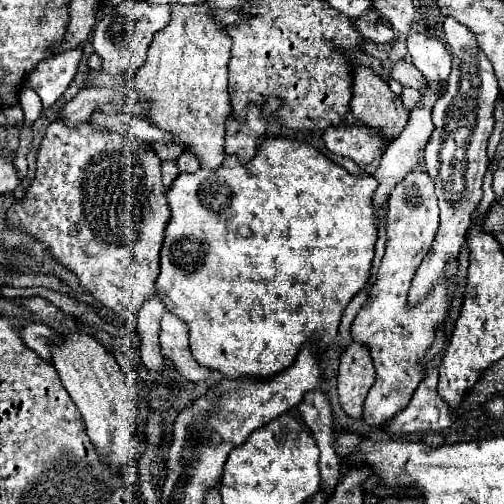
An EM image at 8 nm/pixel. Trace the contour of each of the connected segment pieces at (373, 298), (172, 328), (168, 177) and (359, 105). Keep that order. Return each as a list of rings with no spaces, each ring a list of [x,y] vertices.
[[[411,171],[411,175],[405,175],[405,179],[391,191],[387,209],[387,249],[377,271],[377,279],[367,293],[367,301],[351,323],[353,341],[369,347],[375,367],[375,385],[369,389],[363,409],[363,421],[373,427],[385,427],[395,413],[403,411],[411,401],[413,391],[423,381],[427,351],[433,347],[435,333],[449,313],[447,287],[455,281],[459,267],[457,259],[450,261],[443,279],[435,283],[433,291],[427,293],[423,303],[409,307],[407,295],[411,281],[438,229],[439,212],[433,179],[427,173]]]
[[[169,311],[161,319],[159,347],[161,347],[163,357],[171,359],[173,365],[177,367],[177,371],[187,381],[203,381],[205,377],[211,375],[211,371],[201,367],[199,363],[195,363],[195,359],[191,355],[187,323],[183,323],[177,315],[171,315]]]
[[[165,161],[163,167],[161,167],[161,171],[163,171],[163,187],[165,187],[165,191],[169,191],[171,183],[173,183],[173,181],[177,179],[177,175],[179,175],[179,169],[175,167],[175,161]]]
[[[357,67],[355,69],[355,79],[353,79],[353,99],[351,99],[351,113],[363,121],[365,125],[377,129],[383,133],[389,141],[397,139],[403,127],[407,125],[409,119],[409,109],[403,107],[401,99],[389,89],[389,85],[377,77],[369,67]]]

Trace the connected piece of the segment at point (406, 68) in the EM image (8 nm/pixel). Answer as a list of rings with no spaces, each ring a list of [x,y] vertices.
[[[399,61],[393,67],[393,79],[397,79],[403,87],[411,87],[411,89],[417,89],[417,91],[421,91],[427,83],[423,79],[421,71],[417,71],[417,67],[413,63],[407,63],[407,61]]]

